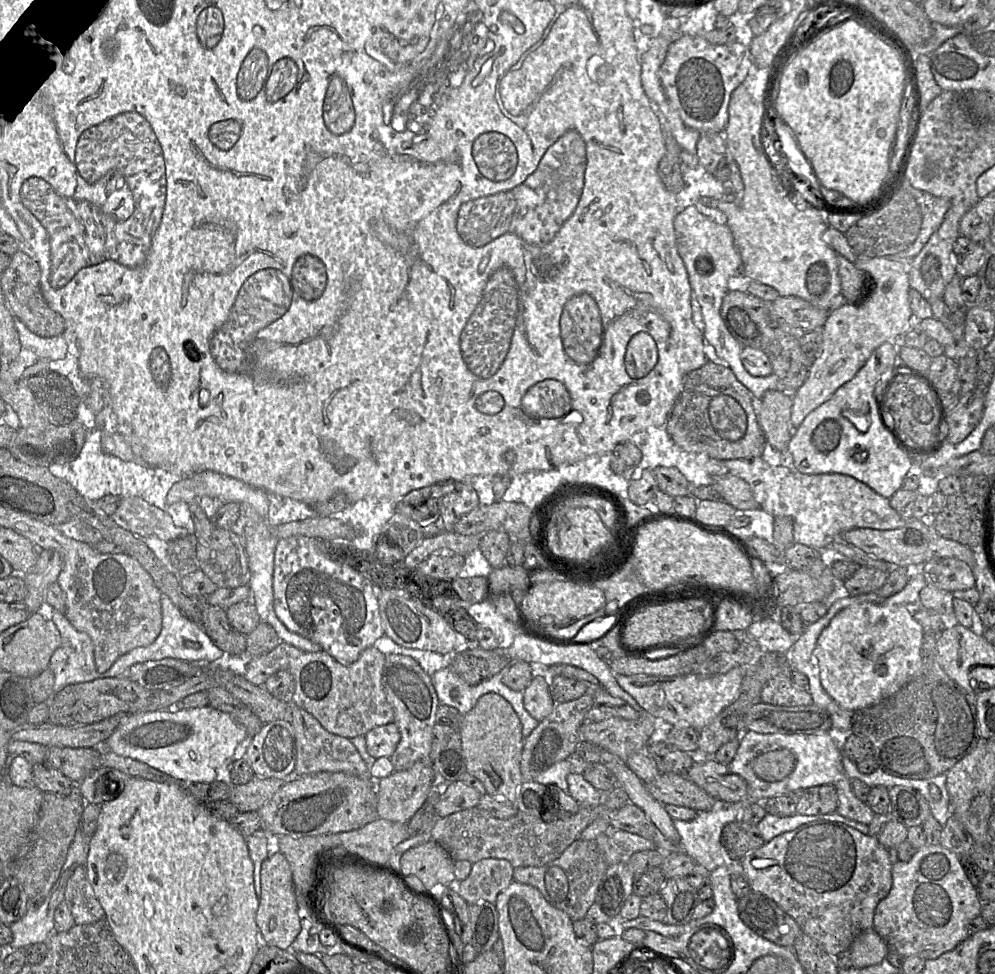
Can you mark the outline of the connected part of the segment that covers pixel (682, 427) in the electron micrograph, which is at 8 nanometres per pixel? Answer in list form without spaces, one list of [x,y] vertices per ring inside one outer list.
[[[706,361],[705,364],[698,369],[695,369],[687,374],[684,379],[683,389],[676,400],[671,412],[666,420],[665,429],[672,440],[683,450],[688,453],[695,454],[707,454],[709,457],[718,460],[751,460],[757,457],[761,457],[766,445],[766,439],[762,432],[762,429],[758,423],[756,414],[758,412],[758,400],[753,397],[751,392],[736,378],[733,371],[723,363],[714,363],[711,361]]]

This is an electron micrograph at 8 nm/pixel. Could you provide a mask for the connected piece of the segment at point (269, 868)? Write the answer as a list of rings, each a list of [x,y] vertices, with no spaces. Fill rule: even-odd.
[[[279,851],[268,856],[261,865],[261,895],[255,922],[267,945],[286,950],[301,930],[292,872],[285,856]]]

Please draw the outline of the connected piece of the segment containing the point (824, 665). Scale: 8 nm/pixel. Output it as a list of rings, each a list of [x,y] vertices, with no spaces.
[[[864,602],[853,604],[839,611],[821,632],[815,649],[814,656],[817,659],[821,685],[827,694],[843,709],[856,711],[858,709],[876,704],[884,698],[895,693],[911,676],[922,667],[921,646],[925,631],[921,624],[914,618],[912,608],[905,605],[881,605]]]

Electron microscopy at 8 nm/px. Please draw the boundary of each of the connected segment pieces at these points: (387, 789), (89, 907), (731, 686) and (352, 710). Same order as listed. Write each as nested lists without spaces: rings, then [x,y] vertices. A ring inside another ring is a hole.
[[[417,762],[409,769],[394,771],[376,782],[378,817],[398,823],[408,823],[428,798],[435,782],[435,772],[430,763]]]
[[[85,865],[74,869],[66,885],[64,901],[70,909],[75,924],[91,924],[105,918],[104,910],[88,880]]]
[[[737,666],[726,673],[713,676],[615,674],[615,679],[625,691],[633,696],[641,708],[659,722],[667,722],[673,726],[691,726],[700,731],[736,699],[746,674],[746,666]]]
[[[280,642],[271,652],[247,659],[242,676],[253,685],[263,686],[276,672],[290,672],[295,681],[292,704],[314,716],[326,731],[351,739],[394,720],[381,682],[385,658],[382,652],[370,647],[355,662],[343,665],[325,651],[305,652]]]

